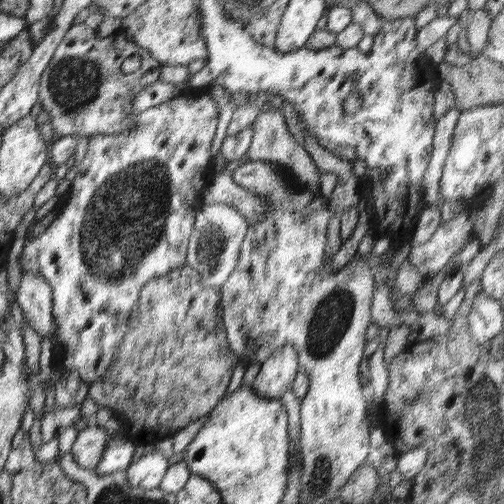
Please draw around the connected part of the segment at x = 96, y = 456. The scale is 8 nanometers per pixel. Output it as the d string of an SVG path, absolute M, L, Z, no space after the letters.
M91 423L90 426L79 431L69 452L78 466L94 471L100 462L109 437L110 433L105 428Z

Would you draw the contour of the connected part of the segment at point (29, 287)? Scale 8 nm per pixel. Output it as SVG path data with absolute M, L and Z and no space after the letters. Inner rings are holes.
M22 273L18 290L15 293L14 300L18 302L24 314L23 318L34 330L42 336L53 340L55 324L53 324L53 292L48 281L38 273Z

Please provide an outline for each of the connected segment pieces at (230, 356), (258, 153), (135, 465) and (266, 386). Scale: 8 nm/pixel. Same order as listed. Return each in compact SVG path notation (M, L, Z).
M188 265L174 268L158 278L153 278L142 287L138 300L133 306L134 312L130 315L129 326L127 326L125 337L118 347L118 352L114 357L114 361L112 361L112 365L108 367L107 373L102 378L99 378L85 387L88 403L96 402L100 407L110 407L113 413L115 413L116 418L123 424L124 437L132 441L135 445L148 444L151 446L158 441L171 437L174 433L188 426L190 422L194 422L202 418L202 416L208 415L226 393L227 386L230 382L232 372L234 372L237 366L238 359L236 359L236 355L231 352L228 346L225 326L220 322L223 313L220 299L221 289L208 289L202 286L199 272L190 268Z
M274 99L268 111L262 112L262 105L260 106L258 117L256 117L252 127L253 139L251 140L250 149L246 153L248 160L276 162L280 166L286 166L295 177L296 183L299 185L304 184L306 191L309 190L313 196L321 196L319 189L321 173L314 165L310 154L304 147L298 145L290 135L290 131L286 129L286 119L284 119L284 114Z
M156 450L142 455L127 468L128 482L150 494L159 486L166 474L169 467L168 461L169 459Z
M290 343L277 348L255 372L253 391L260 397L278 399L290 390L300 370L296 347Z

